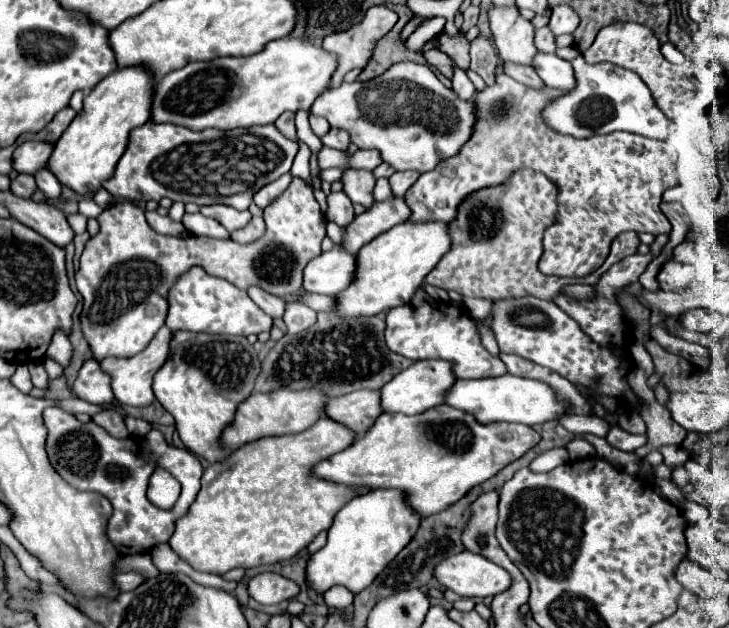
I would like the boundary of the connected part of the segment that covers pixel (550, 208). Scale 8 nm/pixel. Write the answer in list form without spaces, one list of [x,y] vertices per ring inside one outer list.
[[[532,168],[512,172],[512,176],[508,176],[508,180],[496,188],[482,188],[480,192],[468,194],[460,202],[456,220],[448,222],[452,248],[426,276],[426,284],[454,290],[466,298],[474,296],[488,300],[506,300],[536,296],[540,300],[554,300],[564,284],[596,284],[612,264],[636,252],[640,244],[638,234],[622,232],[612,242],[610,256],[596,272],[584,278],[556,278],[542,274],[536,264],[542,254],[542,234],[550,224],[554,224],[556,218],[556,198],[556,184]]]

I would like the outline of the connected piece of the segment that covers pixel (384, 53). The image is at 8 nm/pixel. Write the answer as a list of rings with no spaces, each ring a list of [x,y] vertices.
[[[404,6],[404,10],[398,10],[398,24],[382,38],[376,42],[372,60],[368,60],[366,68],[360,74],[360,80],[372,80],[380,74],[384,74],[390,66],[394,66],[396,62],[404,62],[406,60],[406,48],[402,48],[398,34],[404,28],[404,24],[412,18],[412,10],[408,6]]]

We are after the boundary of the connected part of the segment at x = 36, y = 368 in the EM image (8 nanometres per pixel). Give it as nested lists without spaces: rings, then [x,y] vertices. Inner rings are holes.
[[[30,362],[30,374],[32,374],[32,384],[36,388],[46,390],[46,386],[48,386],[48,374],[46,374],[42,362]]]

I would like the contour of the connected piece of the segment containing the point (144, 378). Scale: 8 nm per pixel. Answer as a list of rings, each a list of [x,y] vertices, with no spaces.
[[[164,326],[164,328],[160,328],[156,332],[156,336],[148,344],[148,348],[144,348],[144,352],[138,352],[132,358],[106,358],[100,364],[102,370],[112,378],[112,392],[114,392],[114,398],[120,404],[126,404],[126,406],[150,406],[154,402],[152,376],[164,364],[164,360],[168,356],[168,342],[170,342],[170,338],[172,338],[172,332]]]

